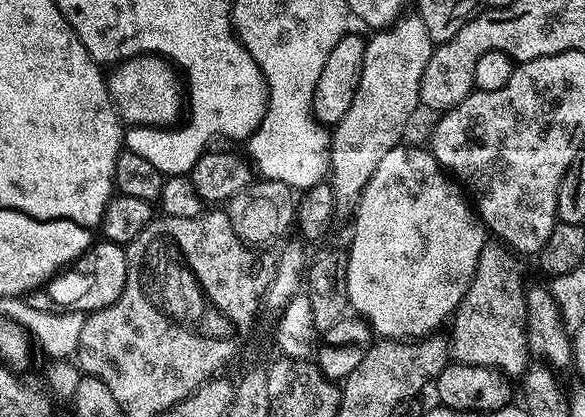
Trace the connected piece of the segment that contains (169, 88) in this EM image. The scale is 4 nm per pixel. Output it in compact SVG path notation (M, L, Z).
M138 56L117 64L113 71L113 74L107 76L107 87L122 122L129 126L168 127L179 120L180 91L177 74L164 59L159 56Z

